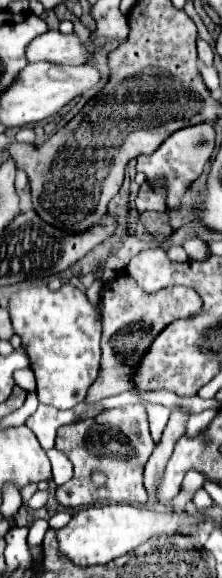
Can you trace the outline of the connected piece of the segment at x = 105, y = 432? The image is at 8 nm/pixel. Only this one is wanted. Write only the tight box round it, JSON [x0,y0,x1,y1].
[56,406,154,508]

